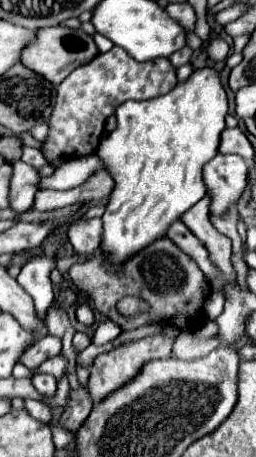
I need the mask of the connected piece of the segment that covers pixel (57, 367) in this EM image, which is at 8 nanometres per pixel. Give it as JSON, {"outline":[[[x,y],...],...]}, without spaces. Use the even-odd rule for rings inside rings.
{"outline":[[[54,357],[54,359],[48,359],[48,361],[44,361],[40,367],[36,367],[34,371],[32,371],[32,375],[36,375],[36,373],[50,373],[50,375],[54,375],[56,379],[60,379],[64,373],[66,373],[66,361],[64,361],[64,357]]]}

